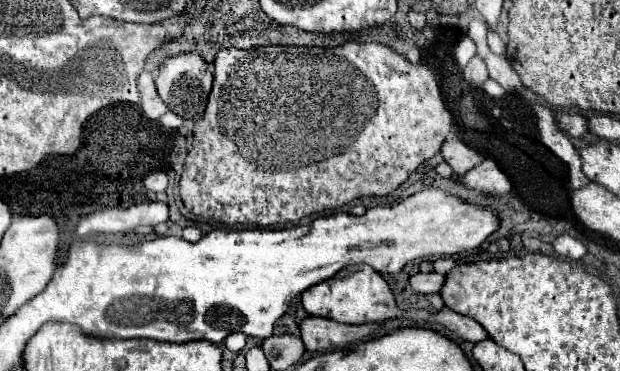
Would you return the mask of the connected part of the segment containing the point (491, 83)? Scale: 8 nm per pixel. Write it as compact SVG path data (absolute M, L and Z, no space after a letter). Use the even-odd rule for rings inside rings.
M488 78L484 84L482 84L482 90L490 96L490 98L502 98L506 94L506 90L494 80L494 78Z

